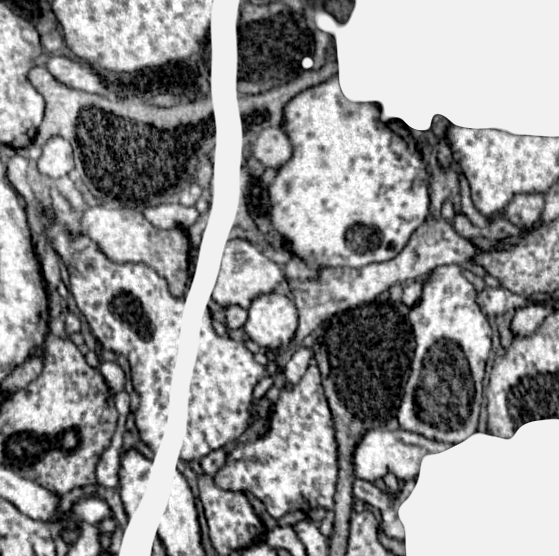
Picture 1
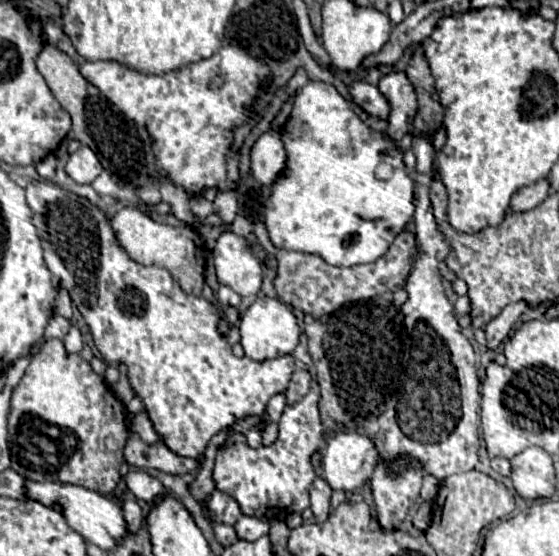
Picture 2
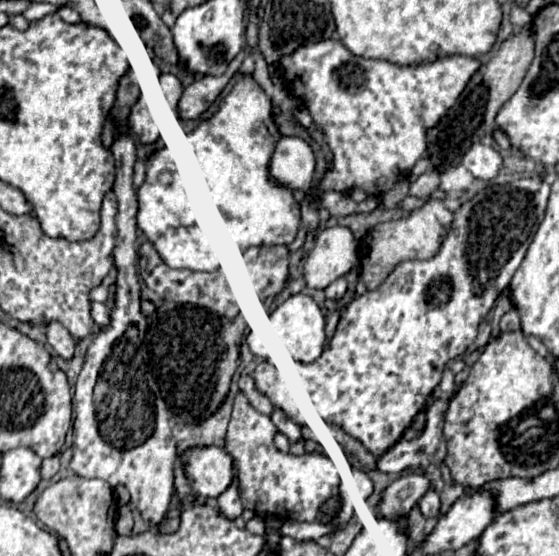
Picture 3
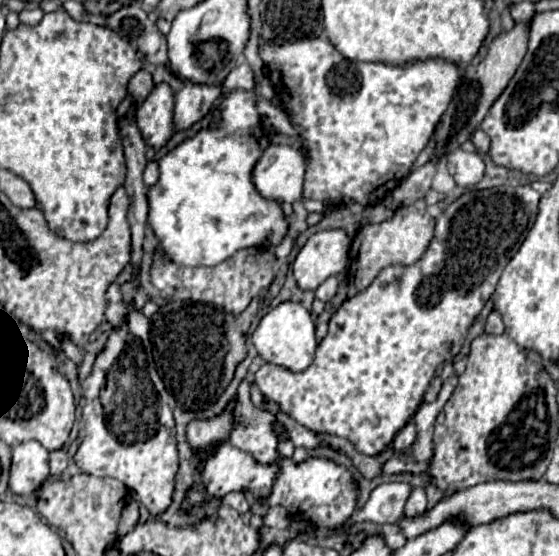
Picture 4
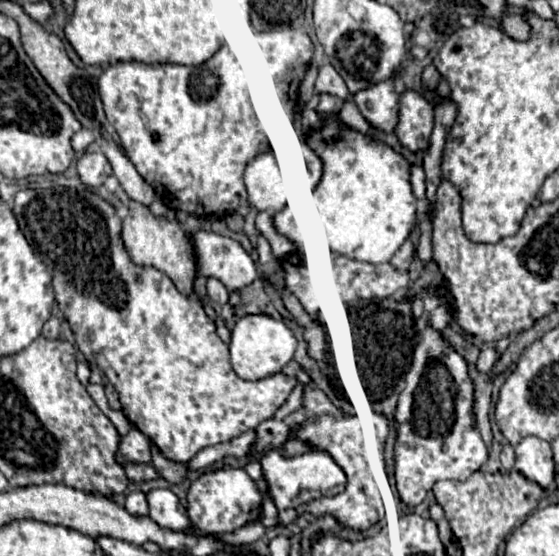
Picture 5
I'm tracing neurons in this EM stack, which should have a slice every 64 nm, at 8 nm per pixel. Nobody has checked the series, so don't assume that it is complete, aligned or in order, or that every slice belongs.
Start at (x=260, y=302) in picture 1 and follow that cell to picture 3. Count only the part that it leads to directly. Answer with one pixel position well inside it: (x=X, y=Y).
(x=295, y=329)

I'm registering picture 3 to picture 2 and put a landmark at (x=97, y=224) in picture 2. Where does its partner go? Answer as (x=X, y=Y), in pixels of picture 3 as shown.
(x=474, y=218)

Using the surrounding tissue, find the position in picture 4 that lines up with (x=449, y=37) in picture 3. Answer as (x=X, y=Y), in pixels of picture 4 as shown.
(x=440, y=41)

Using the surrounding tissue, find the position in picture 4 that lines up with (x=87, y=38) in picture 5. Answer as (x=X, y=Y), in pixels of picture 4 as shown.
(x=463, y=35)

